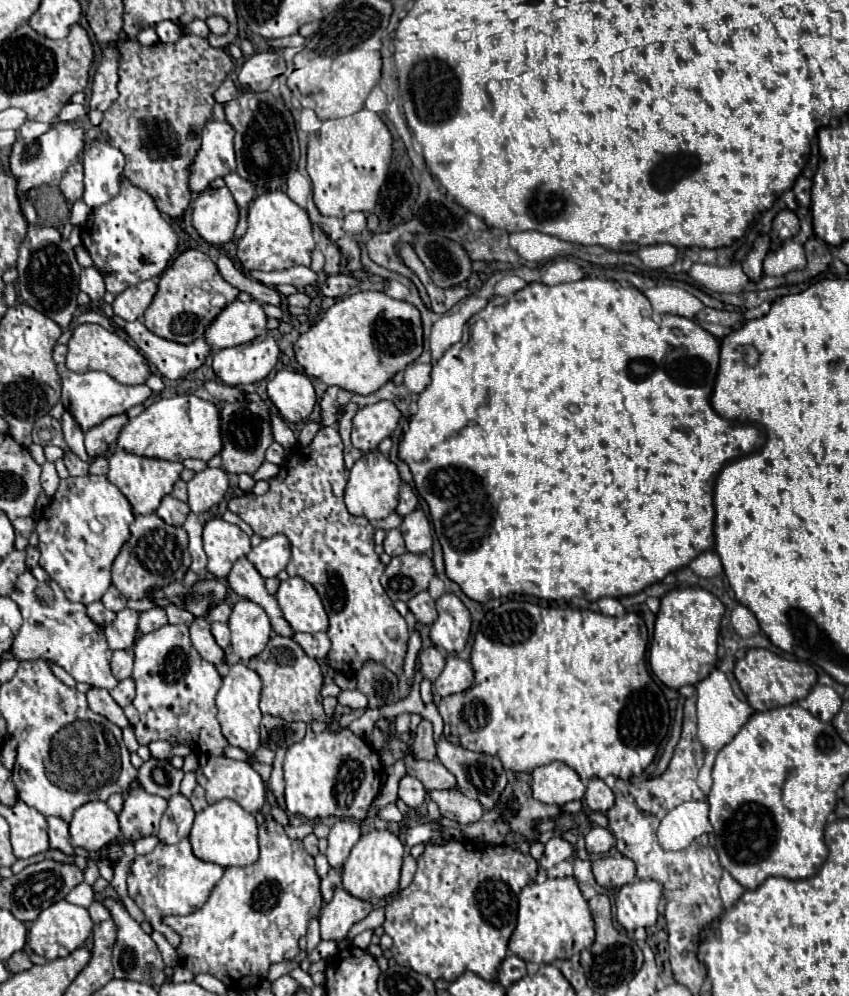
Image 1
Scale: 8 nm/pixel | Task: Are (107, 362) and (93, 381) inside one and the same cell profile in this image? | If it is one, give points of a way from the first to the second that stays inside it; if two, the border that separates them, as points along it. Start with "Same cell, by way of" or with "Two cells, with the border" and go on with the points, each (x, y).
Two cells, with the border (69, 371), (76, 372), (76, 374), (83, 374), (89, 371), (106, 372), (106, 374), (112, 376), (120, 384), (127, 384), (128, 386), (146, 383)

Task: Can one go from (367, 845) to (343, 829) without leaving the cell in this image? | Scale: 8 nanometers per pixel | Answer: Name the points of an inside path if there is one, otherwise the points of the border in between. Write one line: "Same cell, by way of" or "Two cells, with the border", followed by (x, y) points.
Two cells, with the border (340, 870), (342, 869), (344, 862), (348, 859), (348, 856), (350, 855), (352, 848), (356, 845), (356, 842), (358, 842), (360, 836), (363, 833)

